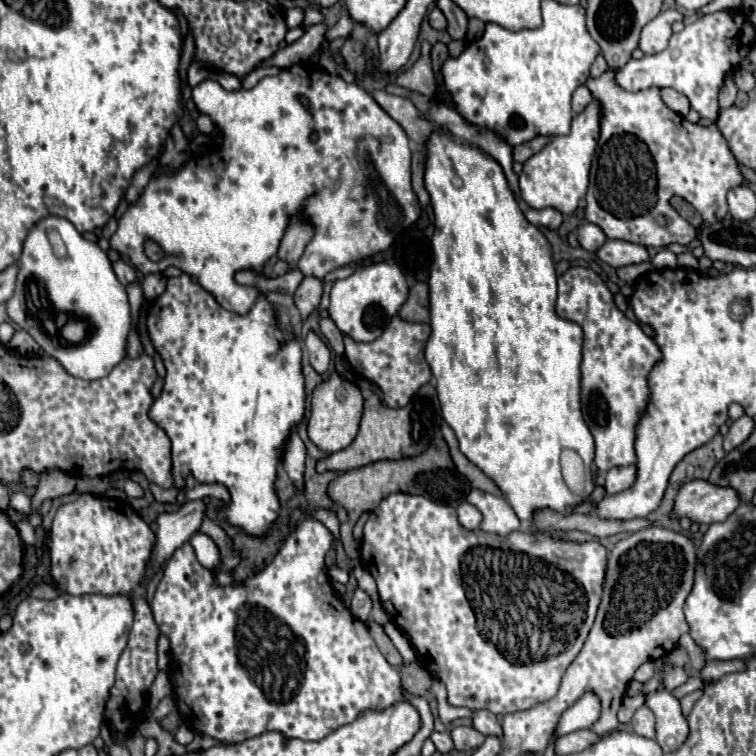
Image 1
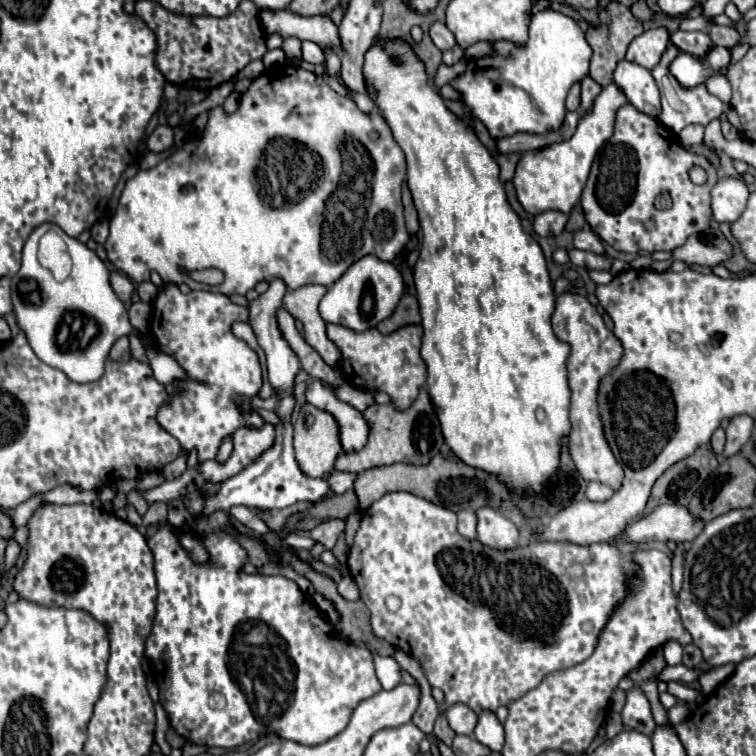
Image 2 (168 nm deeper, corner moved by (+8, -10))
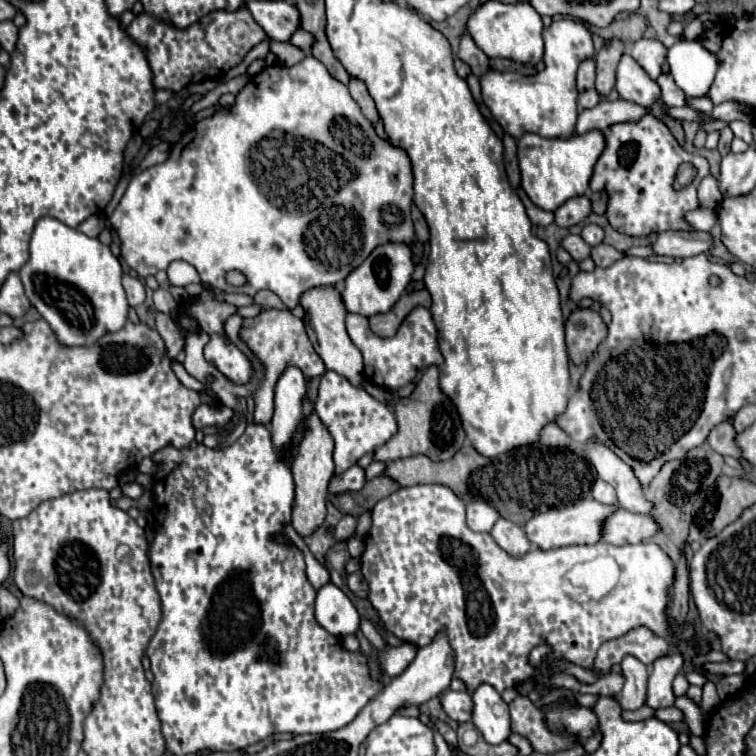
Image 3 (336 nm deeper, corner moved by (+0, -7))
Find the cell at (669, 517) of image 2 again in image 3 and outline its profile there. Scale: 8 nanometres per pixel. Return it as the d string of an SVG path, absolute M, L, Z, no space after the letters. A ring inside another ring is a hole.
M616 509L612 517L604 519L604 543L612 545L626 545L626 543L640 543L654 533L658 533L658 525L652 521L652 517L630 513L626 509Z

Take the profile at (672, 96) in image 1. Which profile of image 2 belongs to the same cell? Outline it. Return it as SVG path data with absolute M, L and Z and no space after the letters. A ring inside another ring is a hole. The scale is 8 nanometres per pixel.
M622 60L614 70L614 82L624 90L630 104L634 104L640 112L658 118L660 116L660 92L656 82L640 64Z

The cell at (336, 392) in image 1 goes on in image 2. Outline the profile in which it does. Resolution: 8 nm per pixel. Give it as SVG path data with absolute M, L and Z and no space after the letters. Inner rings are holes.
M304 404L294 422L294 452L298 466L306 476L324 478L334 468L336 456L342 452L340 424L336 424L336 418L312 404Z

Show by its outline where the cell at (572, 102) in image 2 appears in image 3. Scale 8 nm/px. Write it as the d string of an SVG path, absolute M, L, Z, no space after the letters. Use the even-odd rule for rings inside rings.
M594 57L584 59L578 67L578 91L586 91L590 87L594 87L594 79L596 79L596 63Z

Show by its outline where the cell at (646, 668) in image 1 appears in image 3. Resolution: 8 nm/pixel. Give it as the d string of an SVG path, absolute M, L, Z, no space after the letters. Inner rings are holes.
M726 661L726 663L706 663L704 671L718 673L718 675L732 675L742 673L746 669L746 661Z

